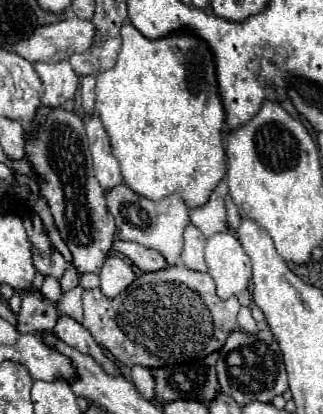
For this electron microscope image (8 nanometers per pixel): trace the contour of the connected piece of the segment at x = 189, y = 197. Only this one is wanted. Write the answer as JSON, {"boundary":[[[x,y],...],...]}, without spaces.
{"boundary":[[[126,22],[120,36],[122,50],[116,66],[98,76],[96,112],[110,136],[112,152],[120,162],[124,184],[150,200],[162,200],[164,196],[178,192],[188,208],[200,208],[208,202],[210,192],[226,174],[222,144],[226,112],[218,94],[214,54],[210,46],[190,30],[180,30],[150,40]]]}

